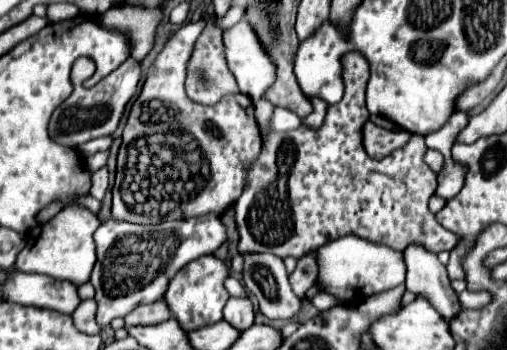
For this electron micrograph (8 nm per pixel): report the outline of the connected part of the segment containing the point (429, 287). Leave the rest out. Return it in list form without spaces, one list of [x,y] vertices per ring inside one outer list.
[[[409,244],[409,248],[403,250],[403,258],[407,266],[407,290],[425,294],[437,312],[441,312],[441,316],[449,322],[461,306],[457,302],[457,294],[449,286],[447,270],[437,260],[437,254],[421,248],[421,244]]]

